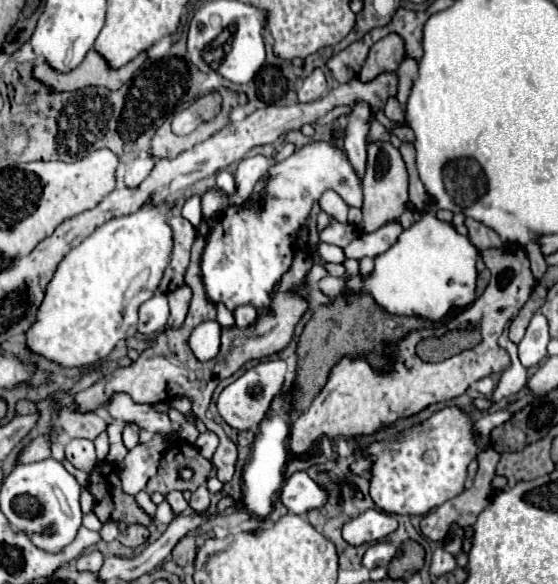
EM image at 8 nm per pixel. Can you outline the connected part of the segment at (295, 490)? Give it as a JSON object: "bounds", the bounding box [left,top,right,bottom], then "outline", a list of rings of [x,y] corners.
{"bounds":[279,471,327,515],"outline":[[[297,471],[285,479],[279,499],[289,509],[289,513],[303,515],[311,509],[321,507],[327,501],[327,495],[313,479],[309,479],[305,471]]]}

